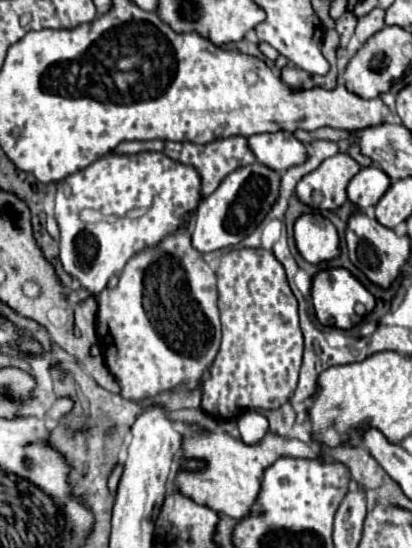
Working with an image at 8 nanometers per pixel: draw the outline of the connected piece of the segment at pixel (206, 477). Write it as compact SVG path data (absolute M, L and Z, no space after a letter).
M191 426L193 432L197 432L197 438L187 438L181 454L189 458L201 458L207 462L203 470L197 472L177 472L173 478L173 486L181 490L185 496L195 500L197 504L209 506L215 512L227 514L235 520L247 518L253 510L253 504L257 502L257 496L261 492L261 482L265 476L265 470L279 458L309 458L309 460L321 460L323 456L319 452L319 446L307 444L301 440L283 440L277 434L267 432L267 436L253 446L243 444L239 438L233 438L223 432L203 432L197 426Z

